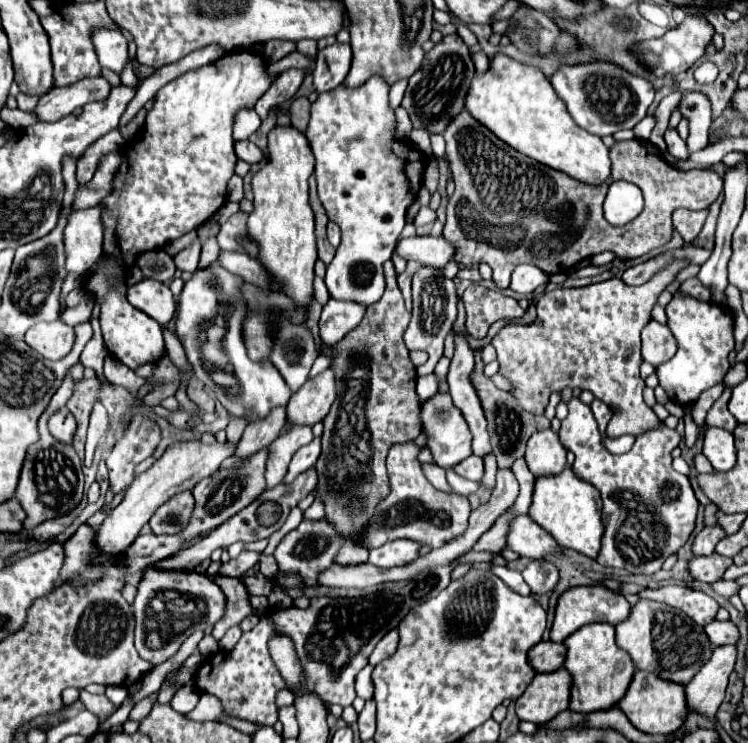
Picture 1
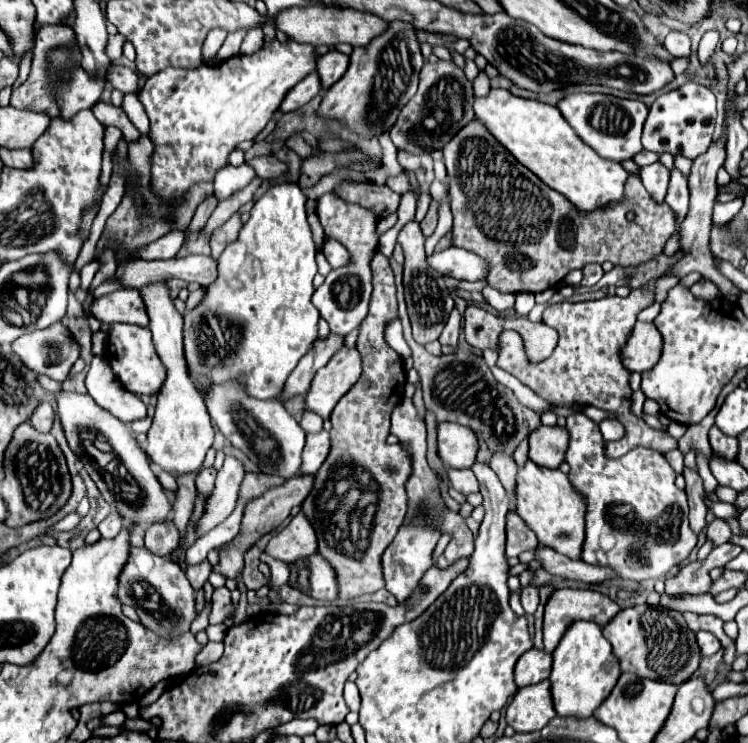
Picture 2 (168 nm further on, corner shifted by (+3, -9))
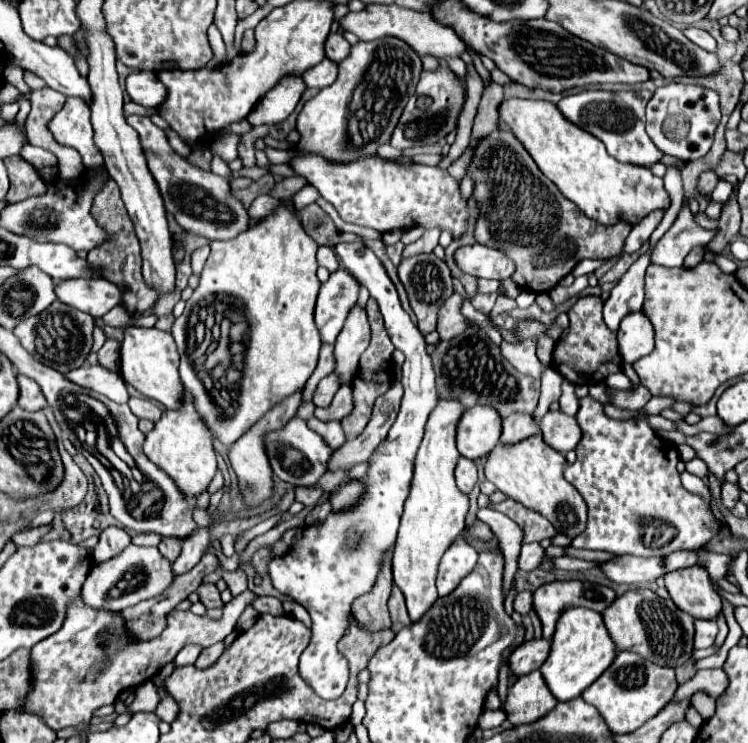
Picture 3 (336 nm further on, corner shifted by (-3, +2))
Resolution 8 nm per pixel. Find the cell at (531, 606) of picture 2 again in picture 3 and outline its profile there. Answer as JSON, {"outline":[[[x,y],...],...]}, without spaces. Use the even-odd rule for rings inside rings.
{"outline":[[[521,591],[513,601],[513,609],[521,615],[527,615],[531,611],[531,591]]]}

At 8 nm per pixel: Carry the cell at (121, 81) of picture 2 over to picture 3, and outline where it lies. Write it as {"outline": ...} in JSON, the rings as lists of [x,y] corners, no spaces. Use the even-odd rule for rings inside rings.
{"outline":[[[133,71],[127,77],[127,95],[145,107],[159,107],[167,97],[167,87],[153,71]]]}

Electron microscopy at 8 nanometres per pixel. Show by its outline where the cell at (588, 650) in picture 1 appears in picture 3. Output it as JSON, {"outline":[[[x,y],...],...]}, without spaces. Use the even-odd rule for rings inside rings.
{"outline":[[[571,607],[559,617],[551,639],[549,657],[539,671],[557,701],[569,701],[579,697],[611,665],[615,653],[617,649],[607,633],[607,627],[603,625],[601,613],[583,607]]]}

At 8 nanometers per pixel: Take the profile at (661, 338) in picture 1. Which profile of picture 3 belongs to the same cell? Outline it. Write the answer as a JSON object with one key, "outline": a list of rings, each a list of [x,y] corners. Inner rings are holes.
{"outline":[[[629,313],[621,319],[621,327],[617,333],[619,355],[625,363],[635,363],[637,359],[649,355],[655,347],[655,331],[651,321],[641,313]]]}

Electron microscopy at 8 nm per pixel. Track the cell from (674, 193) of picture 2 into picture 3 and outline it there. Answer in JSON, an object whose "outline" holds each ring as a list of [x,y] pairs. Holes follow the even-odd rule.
{"outline":[[[689,207],[681,209],[673,227],[657,241],[651,251],[651,263],[663,267],[683,267],[683,259],[697,245],[707,245],[713,239],[715,231],[701,229],[693,221],[693,213]]]}

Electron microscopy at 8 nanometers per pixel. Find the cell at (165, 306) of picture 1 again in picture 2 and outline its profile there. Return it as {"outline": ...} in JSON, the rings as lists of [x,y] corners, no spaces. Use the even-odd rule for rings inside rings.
{"outline":[[[125,288],[117,290],[113,294],[107,294],[91,304],[91,312],[99,322],[125,322],[125,324],[137,324],[147,326],[149,316],[145,312],[143,296],[137,288]]]}

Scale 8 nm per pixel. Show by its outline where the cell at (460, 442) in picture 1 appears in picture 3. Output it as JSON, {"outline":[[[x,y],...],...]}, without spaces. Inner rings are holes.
{"outline":[[[475,405],[467,409],[457,427],[457,449],[467,459],[487,455],[501,437],[499,411],[489,405]]]}

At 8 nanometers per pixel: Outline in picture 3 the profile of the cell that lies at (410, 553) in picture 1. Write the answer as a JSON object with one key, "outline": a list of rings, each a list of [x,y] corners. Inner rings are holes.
{"outline":[[[439,399],[439,403],[429,415],[425,437],[415,457],[415,475],[411,481],[411,493],[405,501],[405,513],[401,517],[401,527],[391,557],[393,583],[403,591],[407,611],[413,623],[419,621],[437,601],[435,577],[439,559],[447,551],[451,541],[465,529],[469,497],[465,493],[459,493],[453,477],[453,469],[461,457],[455,447],[455,429],[463,411],[465,407],[459,405],[459,401]]]}

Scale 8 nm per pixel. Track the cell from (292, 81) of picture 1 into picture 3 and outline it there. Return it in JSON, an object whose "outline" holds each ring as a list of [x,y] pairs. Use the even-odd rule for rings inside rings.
{"outline":[[[323,59],[319,65],[315,65],[303,73],[303,81],[307,87],[323,89],[337,79],[337,73],[339,73],[337,65],[331,63],[331,59]]]}

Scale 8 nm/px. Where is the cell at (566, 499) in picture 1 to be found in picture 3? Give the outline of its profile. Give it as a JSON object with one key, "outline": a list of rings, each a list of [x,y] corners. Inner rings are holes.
{"outline":[[[535,435],[535,437],[527,437],[527,441],[519,441],[519,445],[497,443],[487,457],[485,479],[491,481],[509,499],[539,511],[557,531],[575,537],[585,529],[587,505],[583,503],[579,491],[569,481],[565,481],[563,477],[565,463],[567,461],[559,451],[545,445],[541,435]]]}

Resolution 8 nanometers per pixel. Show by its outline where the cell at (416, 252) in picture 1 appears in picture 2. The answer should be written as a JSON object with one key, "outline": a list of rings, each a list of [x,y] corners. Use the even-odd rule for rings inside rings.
{"outline":[[[447,248],[443,252],[433,252],[427,256],[427,264],[443,276],[453,276],[457,280],[485,280],[487,264],[473,252],[461,248]]]}

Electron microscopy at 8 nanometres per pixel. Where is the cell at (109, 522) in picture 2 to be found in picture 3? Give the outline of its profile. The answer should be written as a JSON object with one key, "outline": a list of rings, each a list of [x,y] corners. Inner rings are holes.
{"outline":[[[107,527],[99,535],[99,543],[93,547],[91,557],[99,565],[103,561],[109,561],[111,557],[117,557],[127,545],[131,543],[131,537],[125,529],[119,527]]]}

